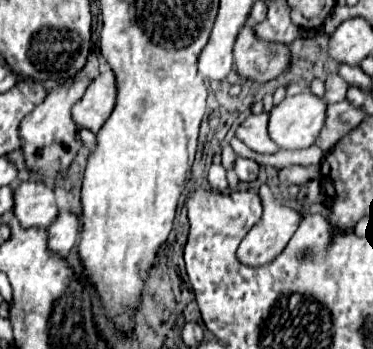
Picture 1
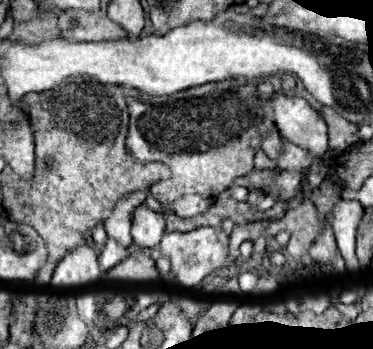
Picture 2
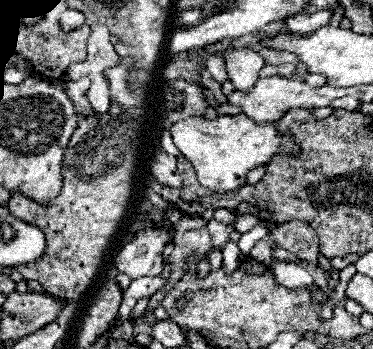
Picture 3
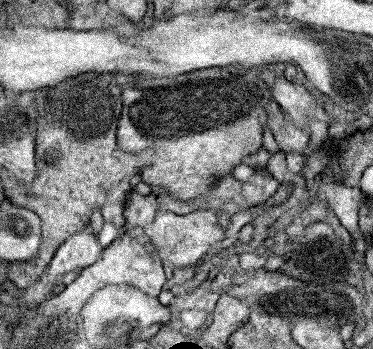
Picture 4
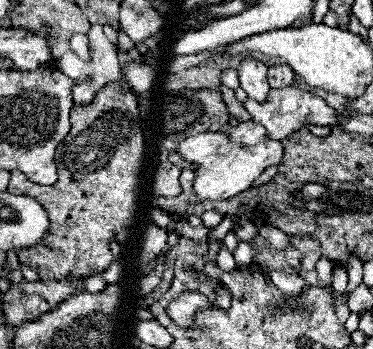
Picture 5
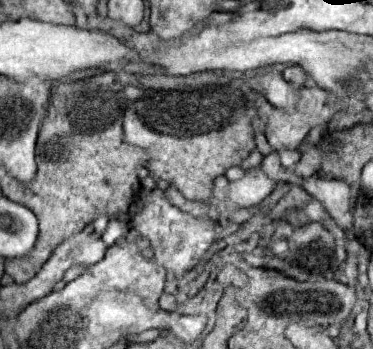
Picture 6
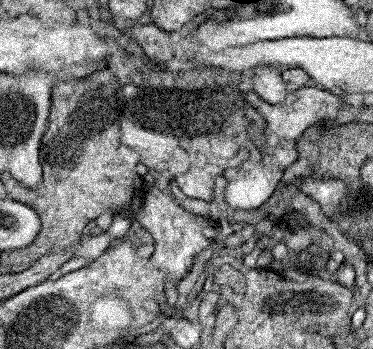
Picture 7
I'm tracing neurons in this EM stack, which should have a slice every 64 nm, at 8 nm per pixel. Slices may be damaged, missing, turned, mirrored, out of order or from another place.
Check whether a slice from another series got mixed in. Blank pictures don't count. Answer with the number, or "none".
1

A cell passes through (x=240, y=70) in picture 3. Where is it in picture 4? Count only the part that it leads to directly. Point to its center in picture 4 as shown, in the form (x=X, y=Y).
(x=293, y=99)

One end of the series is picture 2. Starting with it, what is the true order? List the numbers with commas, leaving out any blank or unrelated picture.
2, 4, 6, 7, 5, 3

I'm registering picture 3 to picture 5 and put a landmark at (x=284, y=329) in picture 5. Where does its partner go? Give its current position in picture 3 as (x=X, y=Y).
(x=281, y=311)

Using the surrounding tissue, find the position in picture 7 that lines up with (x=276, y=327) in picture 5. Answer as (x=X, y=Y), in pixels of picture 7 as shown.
(x=284, y=319)

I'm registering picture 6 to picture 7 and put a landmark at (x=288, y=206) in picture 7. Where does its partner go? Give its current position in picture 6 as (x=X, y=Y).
(x=289, y=204)

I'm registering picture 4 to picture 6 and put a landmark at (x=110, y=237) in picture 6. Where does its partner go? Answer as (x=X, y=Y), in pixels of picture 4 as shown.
(x=107, y=239)

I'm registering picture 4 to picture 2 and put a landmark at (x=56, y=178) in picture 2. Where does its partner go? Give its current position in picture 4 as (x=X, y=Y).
(x=56, y=171)

